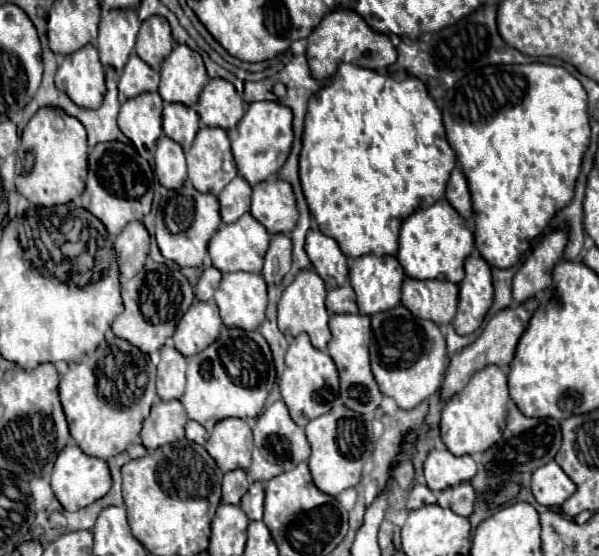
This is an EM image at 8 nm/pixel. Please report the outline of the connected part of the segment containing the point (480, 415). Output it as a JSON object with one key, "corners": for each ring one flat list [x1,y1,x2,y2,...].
{"corners":[[487,365,481,371,477,371,467,383,467,387,449,399,441,413,439,431,445,447,453,455,475,455,487,451,503,435,509,400,507,375,497,365]]}

